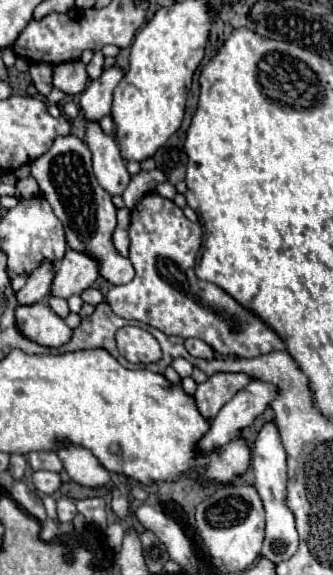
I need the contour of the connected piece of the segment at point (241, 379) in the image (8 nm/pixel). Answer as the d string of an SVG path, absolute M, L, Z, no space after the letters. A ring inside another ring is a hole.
M215 374L207 382L197 386L195 404L203 418L213 420L225 402L233 398L237 390L243 390L253 378L249 374Z

